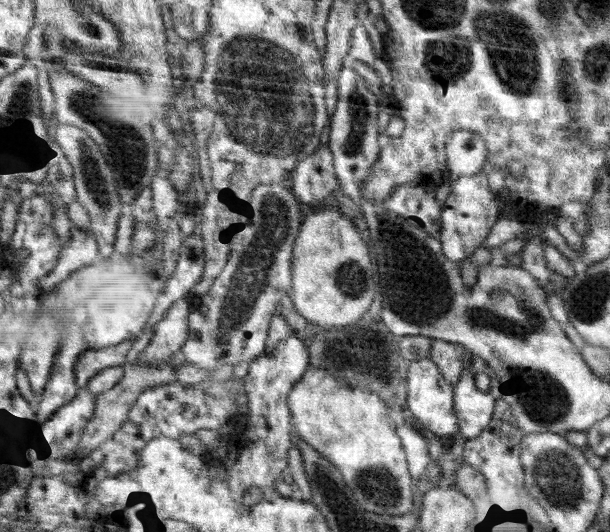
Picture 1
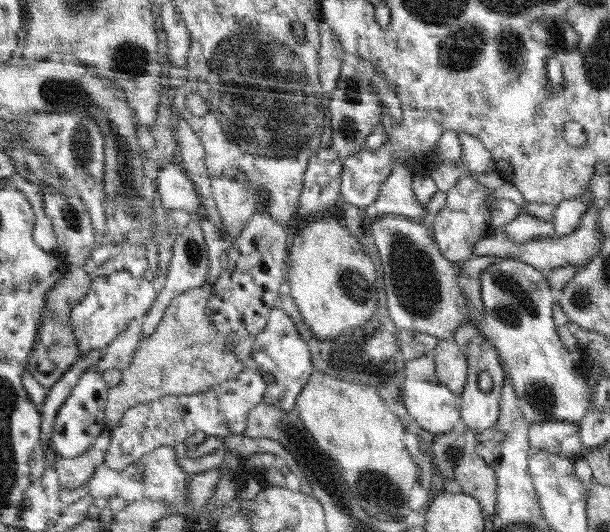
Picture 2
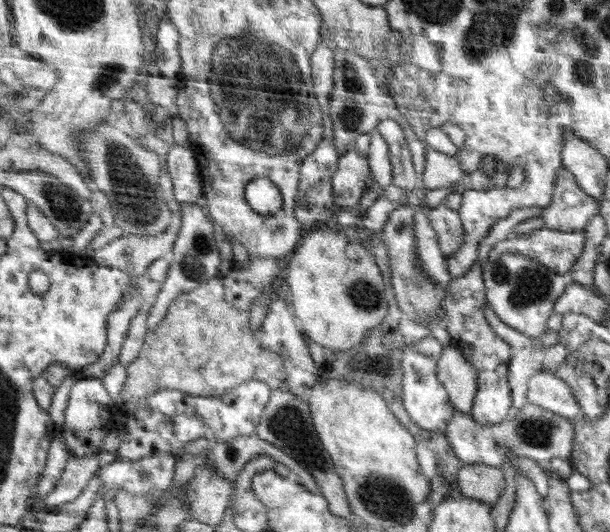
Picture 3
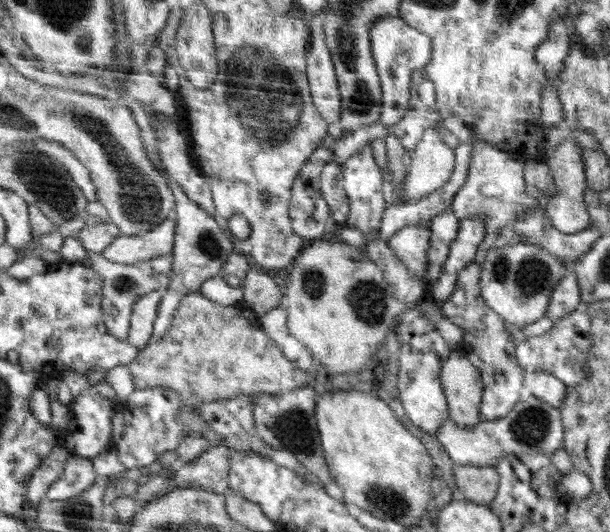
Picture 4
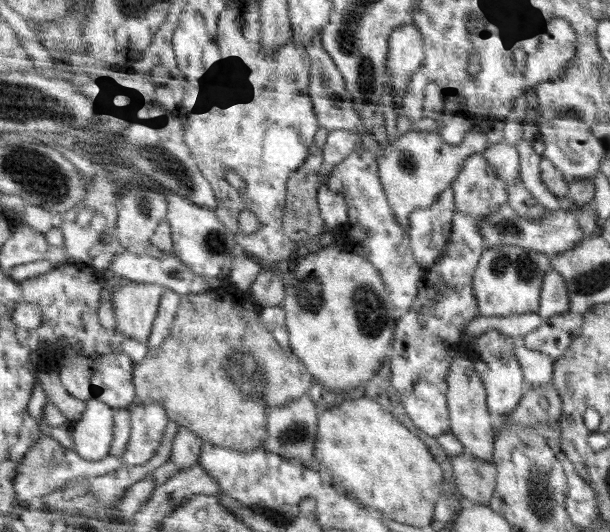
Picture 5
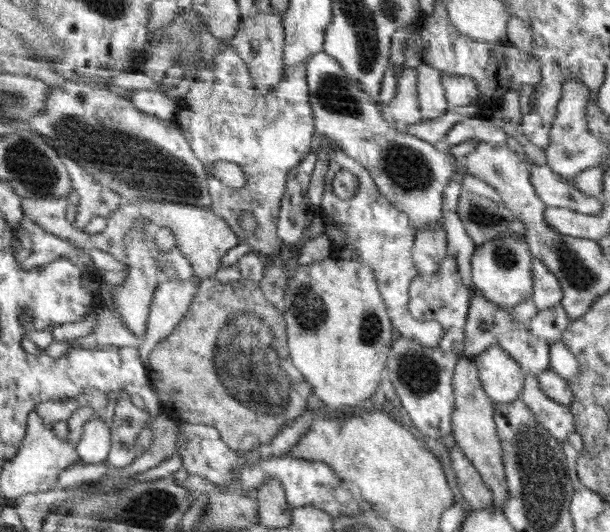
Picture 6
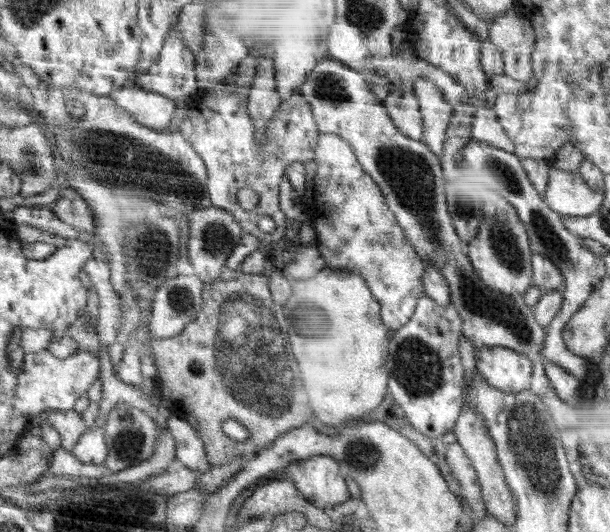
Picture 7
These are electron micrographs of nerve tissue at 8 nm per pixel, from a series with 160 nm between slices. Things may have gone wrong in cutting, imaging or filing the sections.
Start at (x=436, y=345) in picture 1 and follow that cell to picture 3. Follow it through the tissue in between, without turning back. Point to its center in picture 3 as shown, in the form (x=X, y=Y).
(x=456, y=374)

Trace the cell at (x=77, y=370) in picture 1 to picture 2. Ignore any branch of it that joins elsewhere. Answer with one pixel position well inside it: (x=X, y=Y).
(x=118, y=354)

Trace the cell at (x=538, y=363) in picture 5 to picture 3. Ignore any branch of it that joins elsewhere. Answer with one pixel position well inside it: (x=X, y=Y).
(x=549, y=391)

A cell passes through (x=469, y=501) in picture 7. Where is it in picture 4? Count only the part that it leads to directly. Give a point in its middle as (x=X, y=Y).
(x=479, y=484)

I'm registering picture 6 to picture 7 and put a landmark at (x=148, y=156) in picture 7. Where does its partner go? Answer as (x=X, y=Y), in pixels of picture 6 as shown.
(x=148, y=156)

